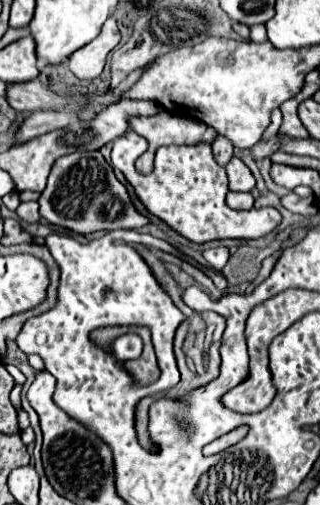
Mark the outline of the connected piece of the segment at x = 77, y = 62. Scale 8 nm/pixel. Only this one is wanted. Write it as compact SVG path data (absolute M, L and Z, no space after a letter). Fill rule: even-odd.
M108 17L100 35L90 41L86 47L78 49L76 53L72 53L72 57L68 59L68 67L70 71L78 77L78 79L98 79L104 71L108 53L118 47L120 43L120 33L118 33L118 25L114 17Z

